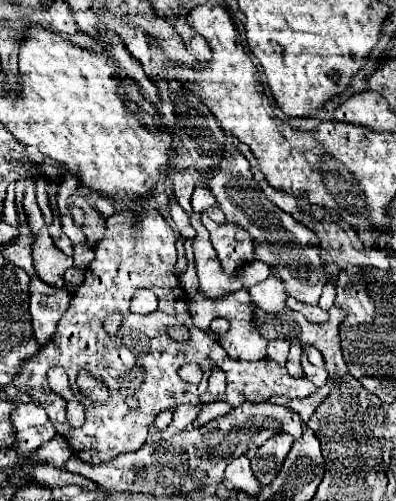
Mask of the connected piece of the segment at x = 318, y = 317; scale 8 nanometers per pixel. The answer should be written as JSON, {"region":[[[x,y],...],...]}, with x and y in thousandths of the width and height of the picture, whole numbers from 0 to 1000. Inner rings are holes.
{"region":[[[727,595],[722,607],[727,607],[737,619],[763,623],[763,627],[773,631],[773,639],[783,639],[783,643],[793,643],[793,647],[813,647],[813,643],[828,639],[828,623],[813,619],[808,611],[778,611],[778,607],[763,607],[763,603],[737,599],[737,595]]]}

